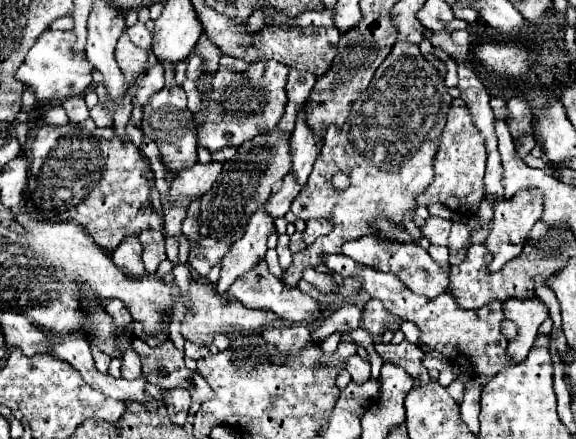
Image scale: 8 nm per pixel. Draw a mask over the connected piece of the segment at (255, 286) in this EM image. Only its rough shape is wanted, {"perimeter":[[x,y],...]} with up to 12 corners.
{"perimeter":[[266,266],[248,270],[228,290],[248,308],[268,308],[302,324],[322,306],[288,290]]}

